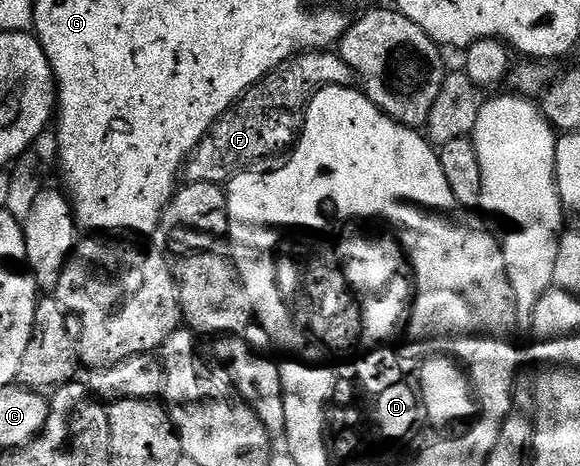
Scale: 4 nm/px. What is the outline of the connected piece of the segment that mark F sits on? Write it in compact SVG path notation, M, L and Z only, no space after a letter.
M303 51L289 58L275 72L261 78L226 113L213 123L210 131L191 152L185 166L188 182L223 185L238 173L250 170L258 161L274 155L278 149L290 150L303 132L307 104L325 85L350 86L355 72L335 51Z

